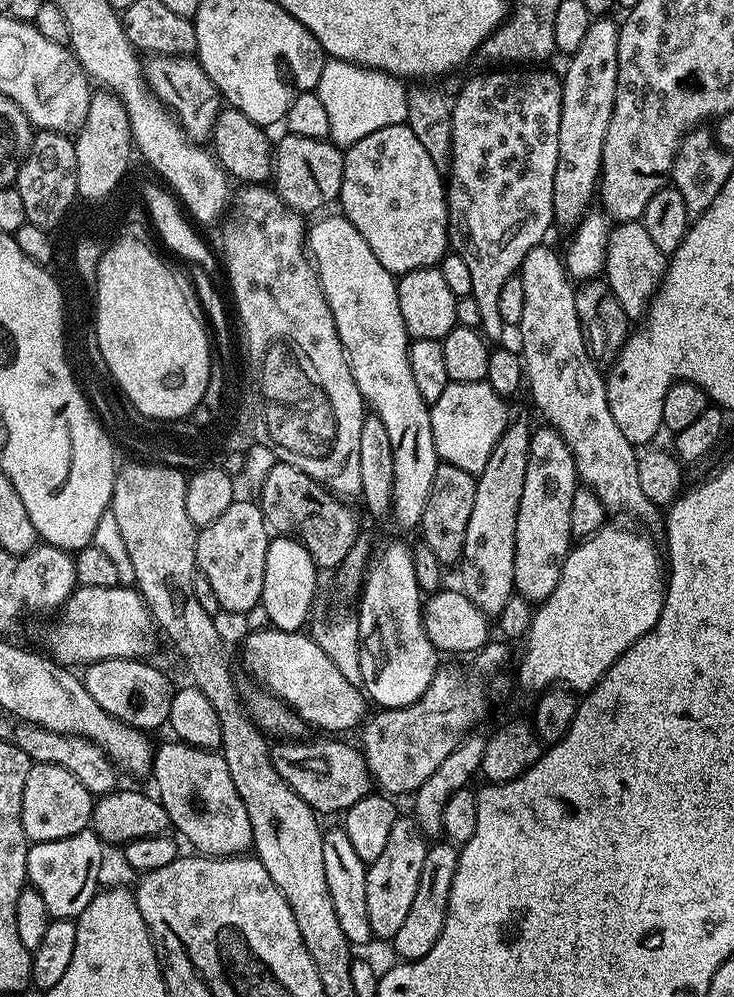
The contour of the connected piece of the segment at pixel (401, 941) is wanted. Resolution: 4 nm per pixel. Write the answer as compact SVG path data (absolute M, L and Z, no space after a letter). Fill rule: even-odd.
M440 842L440 845L429 847L426 862L422 862L422 878L418 878L418 891L414 894L414 902L398 934L390 941L390 948L397 952L399 959L411 962L430 954L430 946L438 942L438 934L442 934L442 926L446 922L446 910L450 902L450 886L454 882L454 870L458 852L455 847Z

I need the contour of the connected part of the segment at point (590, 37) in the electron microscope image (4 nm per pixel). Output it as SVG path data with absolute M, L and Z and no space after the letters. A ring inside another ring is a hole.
M608 16L593 19L562 74L562 114L559 116L558 163L553 187L553 221L558 226L570 228L578 224L598 190L602 146L617 96L619 25L610 19Z

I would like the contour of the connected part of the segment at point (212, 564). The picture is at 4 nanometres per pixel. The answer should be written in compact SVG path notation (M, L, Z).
M236 498L214 522L197 531L196 566L199 572L206 574L210 587L218 598L221 613L233 612L234 615L240 616L243 612L257 611L262 598L262 577L266 574L266 550L269 539L270 529L264 520L264 511L255 499Z

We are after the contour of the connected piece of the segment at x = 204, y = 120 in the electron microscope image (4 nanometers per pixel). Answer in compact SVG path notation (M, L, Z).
M152 56L149 61L144 64L148 88L179 120L182 130L190 139L207 141L212 135L216 116L220 113L222 97L214 82L210 82L206 70L202 70L199 59L192 56Z

